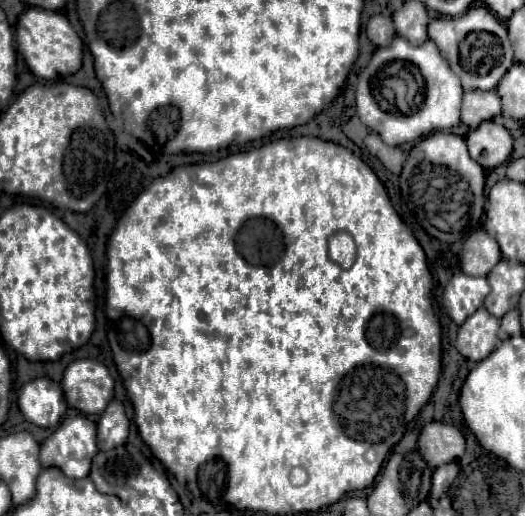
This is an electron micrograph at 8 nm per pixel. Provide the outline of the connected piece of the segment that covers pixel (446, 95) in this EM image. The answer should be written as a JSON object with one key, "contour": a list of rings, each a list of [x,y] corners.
{"contour":[[[397,35],[391,41],[391,45],[381,47],[373,53],[367,67],[381,67],[381,65],[385,65],[385,61],[407,61],[407,63],[415,63],[419,67],[421,75],[425,77],[425,85],[427,85],[425,103],[417,113],[391,115],[391,113],[385,113],[379,109],[379,105],[375,103],[375,99],[371,95],[371,89],[357,89],[357,113],[359,113],[361,123],[365,123],[373,131],[377,131],[387,145],[401,145],[407,141],[415,141],[423,135],[429,135],[431,131],[447,131],[447,129],[459,125],[459,107],[461,107],[461,97],[463,97],[461,81],[457,81],[457,75],[449,69],[449,63],[441,57],[441,53],[439,53],[437,45],[433,45],[433,41],[427,39],[423,45],[415,47]]]}

